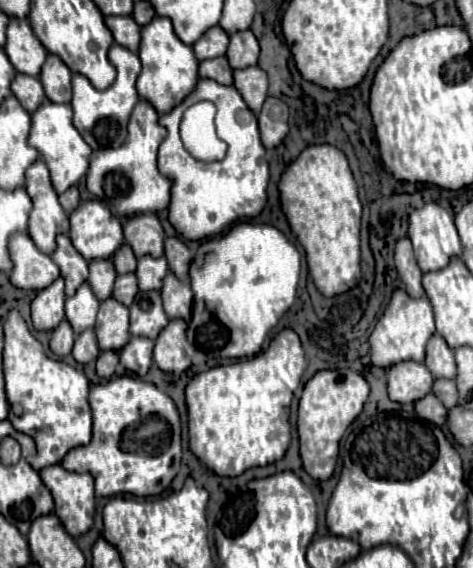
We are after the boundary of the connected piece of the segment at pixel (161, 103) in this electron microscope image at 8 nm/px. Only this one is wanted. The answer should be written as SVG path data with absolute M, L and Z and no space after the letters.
M154 16L150 24L142 26L142 44L138 56L142 60L142 72L138 76L136 88L140 96L146 98L158 110L158 114L170 112L196 88L198 58L192 54L192 46L180 42L170 24L170 18Z

